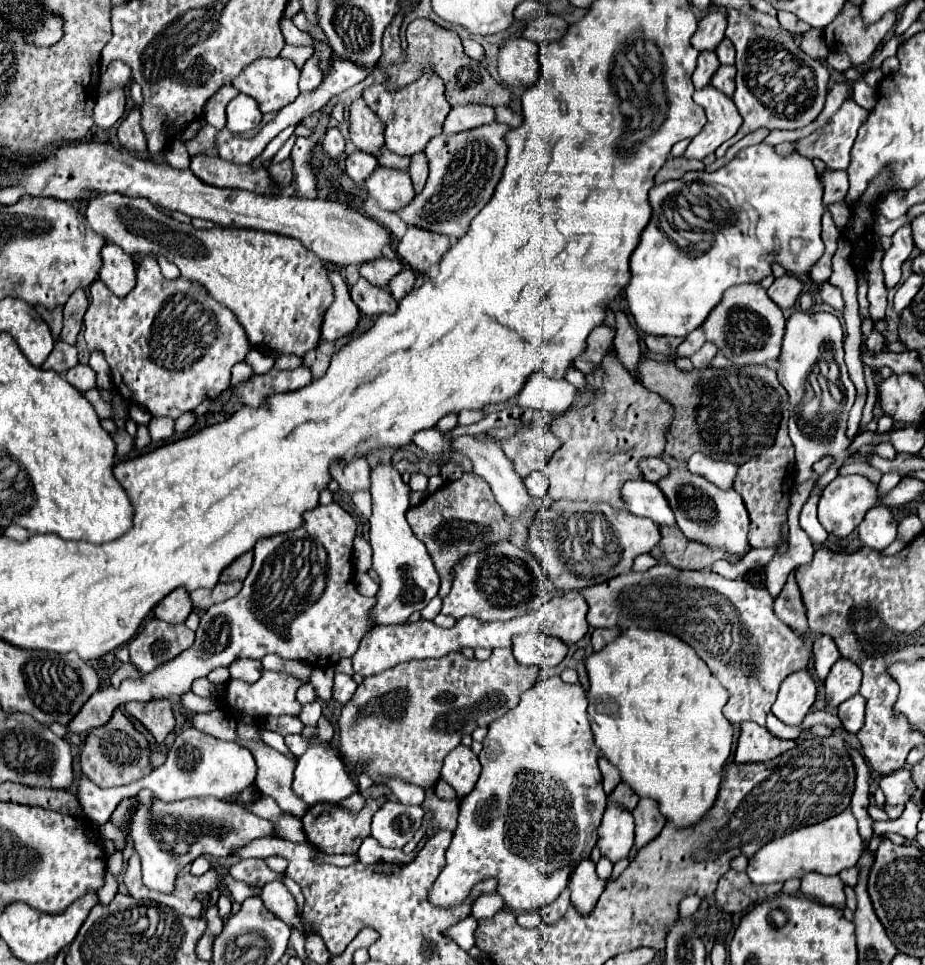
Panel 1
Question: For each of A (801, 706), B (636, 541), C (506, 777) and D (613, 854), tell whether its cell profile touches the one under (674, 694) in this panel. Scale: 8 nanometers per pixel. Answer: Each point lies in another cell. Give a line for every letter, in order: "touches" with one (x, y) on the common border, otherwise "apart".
A: apart
B: apart
C: touches (589, 724)
D: touches (634, 827)

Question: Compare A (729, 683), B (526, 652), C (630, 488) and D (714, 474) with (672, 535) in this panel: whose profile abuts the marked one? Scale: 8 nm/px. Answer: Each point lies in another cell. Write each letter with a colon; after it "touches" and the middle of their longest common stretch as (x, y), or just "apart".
A: touches (682, 568)
B: apart
C: touches (667, 525)
D: apart

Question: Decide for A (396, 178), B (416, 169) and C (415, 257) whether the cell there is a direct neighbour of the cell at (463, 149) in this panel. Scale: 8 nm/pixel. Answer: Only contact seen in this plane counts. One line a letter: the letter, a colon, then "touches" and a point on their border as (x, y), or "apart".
A: touches (406, 204)
B: touches (428, 172)
C: touches (431, 231)

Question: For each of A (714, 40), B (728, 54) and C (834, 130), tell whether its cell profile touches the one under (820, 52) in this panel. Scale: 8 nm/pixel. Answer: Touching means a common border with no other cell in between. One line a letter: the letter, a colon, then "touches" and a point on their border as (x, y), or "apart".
A: apart
B: apart
C: apart

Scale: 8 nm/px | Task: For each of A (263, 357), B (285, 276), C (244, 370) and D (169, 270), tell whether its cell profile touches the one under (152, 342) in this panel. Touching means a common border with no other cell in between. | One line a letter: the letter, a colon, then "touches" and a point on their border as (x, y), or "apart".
A: touches (248, 352)
B: touches (221, 304)
C: touches (230, 372)
D: touches (161, 272)

